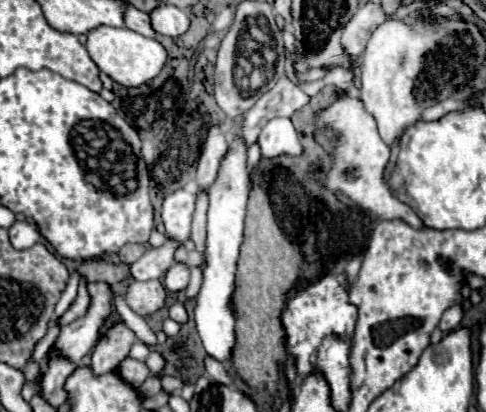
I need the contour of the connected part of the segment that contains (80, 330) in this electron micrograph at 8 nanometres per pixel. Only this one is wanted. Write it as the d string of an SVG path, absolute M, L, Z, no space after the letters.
M104 281L88 283L88 295L90 295L90 307L86 315L62 327L56 339L58 351L72 361L82 361L86 355L92 353L94 345L100 339L100 329L112 315L114 289L110 283Z

